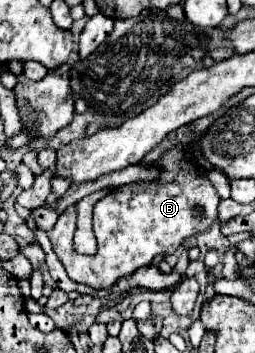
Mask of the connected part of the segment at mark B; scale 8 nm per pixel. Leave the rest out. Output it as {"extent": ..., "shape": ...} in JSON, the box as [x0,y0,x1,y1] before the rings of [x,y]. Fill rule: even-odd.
{"extent":[48,149,220,289],"shape":[[[172,149],[172,151],[168,151],[164,155],[162,177],[158,181],[154,181],[154,183],[132,183],[132,185],[124,185],[124,187],[120,187],[118,191],[106,195],[102,201],[98,201],[94,205],[94,217],[92,219],[94,219],[94,235],[98,239],[98,253],[94,257],[78,255],[74,251],[74,243],[72,243],[72,237],[74,237],[74,231],[76,231],[76,209],[74,207],[66,209],[60,215],[58,223],[48,231],[48,237],[50,237],[50,243],[52,243],[54,253],[58,255],[58,259],[62,261],[62,265],[66,267],[66,273],[68,273],[68,277],[72,281],[90,285],[94,289],[108,289],[120,277],[128,277],[136,269],[140,269],[142,265],[152,263],[152,259],[158,253],[164,253],[164,255],[174,253],[182,245],[182,241],[186,241],[188,237],[192,237],[192,235],[196,235],[200,231],[206,231],[216,221],[218,203],[220,203],[218,193],[214,191],[214,187],[210,185],[208,179],[204,179],[204,177],[198,175],[198,169],[190,163],[188,155],[182,149]],[[196,209],[202,209],[204,211],[202,217],[198,217],[194,213]]]}

